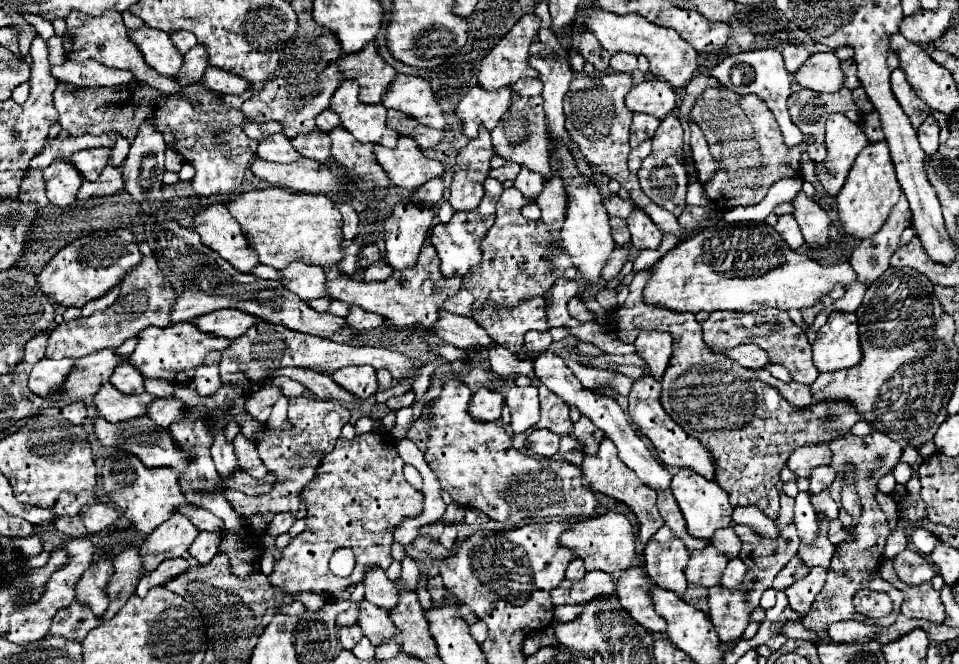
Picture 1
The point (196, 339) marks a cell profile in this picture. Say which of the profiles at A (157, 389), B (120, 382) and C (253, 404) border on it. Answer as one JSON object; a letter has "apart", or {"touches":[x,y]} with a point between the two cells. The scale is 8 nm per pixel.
{"A":{"touches":[161,378]},"B":{"touches":[136,369]},"C":"apart"}

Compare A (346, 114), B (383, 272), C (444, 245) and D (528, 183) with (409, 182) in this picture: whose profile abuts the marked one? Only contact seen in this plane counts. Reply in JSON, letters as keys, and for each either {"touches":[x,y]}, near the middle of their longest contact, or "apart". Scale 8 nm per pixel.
{"A":{"touches":[388,147]},"B":"apart","C":"apart","D":"apart"}

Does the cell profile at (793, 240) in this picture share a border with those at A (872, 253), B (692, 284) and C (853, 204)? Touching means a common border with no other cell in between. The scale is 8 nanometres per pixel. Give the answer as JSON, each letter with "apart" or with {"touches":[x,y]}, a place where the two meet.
{"A":"apart","B":{"touches":[785,240]},"C":"apart"}

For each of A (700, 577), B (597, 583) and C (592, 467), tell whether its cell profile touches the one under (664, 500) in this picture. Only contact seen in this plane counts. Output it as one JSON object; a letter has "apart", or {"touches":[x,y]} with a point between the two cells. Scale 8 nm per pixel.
{"A":{"touches":[700,549]},"B":"apart","C":{"touches":[658,509]}}

